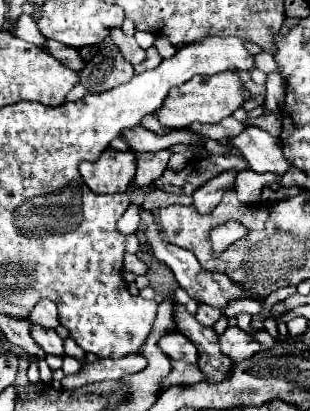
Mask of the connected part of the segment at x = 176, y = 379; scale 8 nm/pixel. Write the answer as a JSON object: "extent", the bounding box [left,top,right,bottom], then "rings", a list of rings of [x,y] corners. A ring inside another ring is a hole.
{"extent":[163,361,205,389],"rings":[[[173,361],[171,363],[171,373],[163,379],[163,389],[173,387],[173,385],[193,385],[193,383],[199,383],[203,379],[205,377],[199,375],[199,365]]]}

